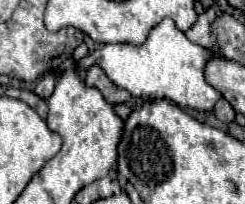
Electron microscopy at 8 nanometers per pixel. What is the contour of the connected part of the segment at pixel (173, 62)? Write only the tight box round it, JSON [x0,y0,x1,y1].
[79,19,221,111]

